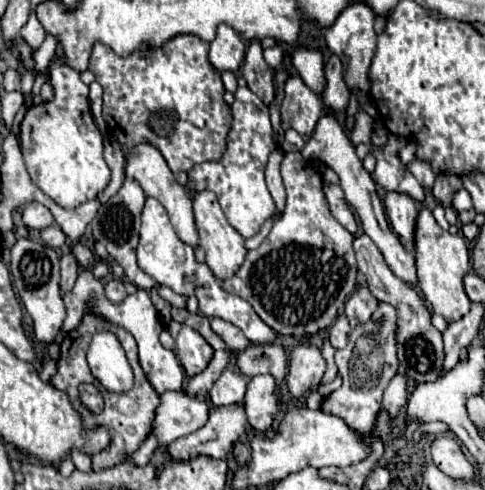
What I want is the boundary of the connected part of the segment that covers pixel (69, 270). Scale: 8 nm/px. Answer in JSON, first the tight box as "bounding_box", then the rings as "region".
{"bounding_box":[60,254,78,296],"region":[[[74,254],[62,256],[62,260],[60,260],[60,276],[62,276],[62,296],[64,296],[66,292],[70,292],[70,288],[76,282],[76,276],[78,276],[78,262],[76,262]]]}

